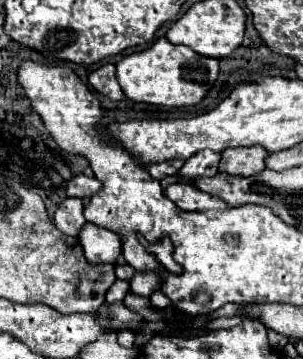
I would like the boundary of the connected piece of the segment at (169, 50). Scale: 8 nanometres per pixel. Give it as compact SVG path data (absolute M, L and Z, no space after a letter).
M160 37L150 49L142 53L124 57L116 65L116 79L128 99L164 107L198 105L216 83L218 73L218 59L196 55L192 49L184 45L172 45L166 37Z

